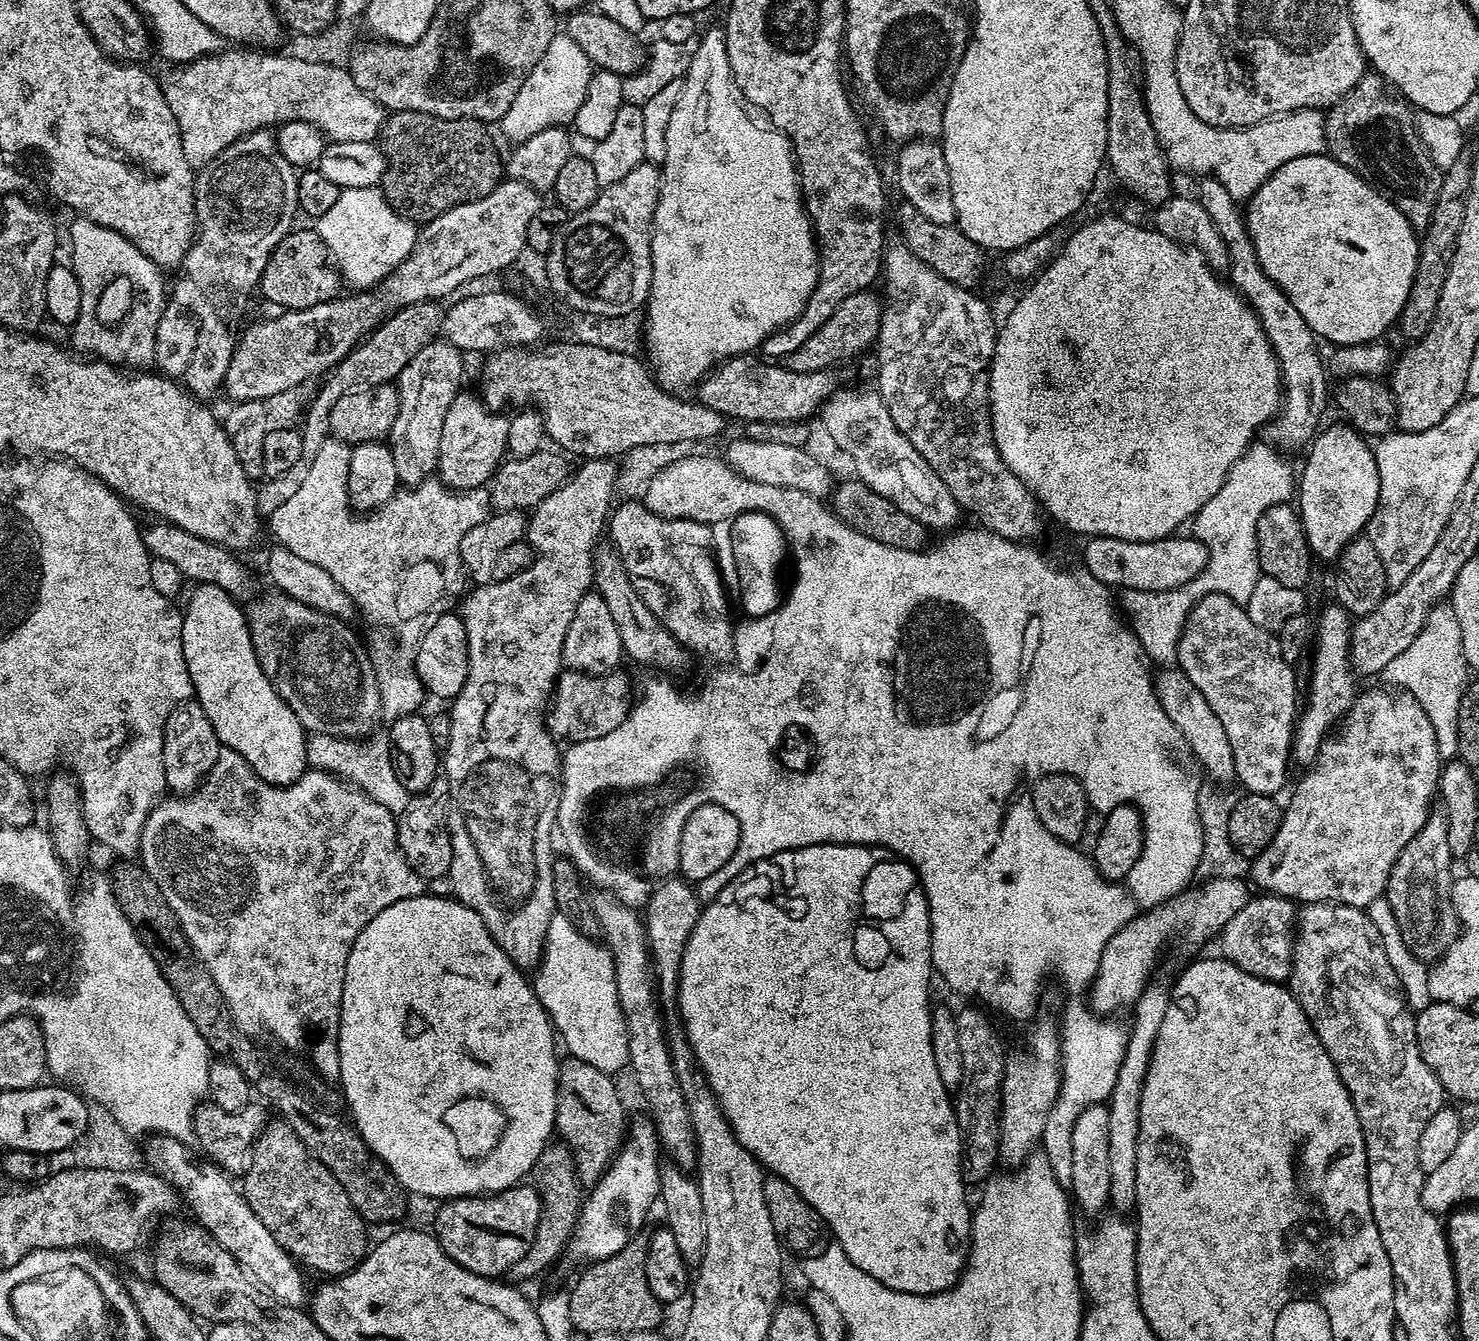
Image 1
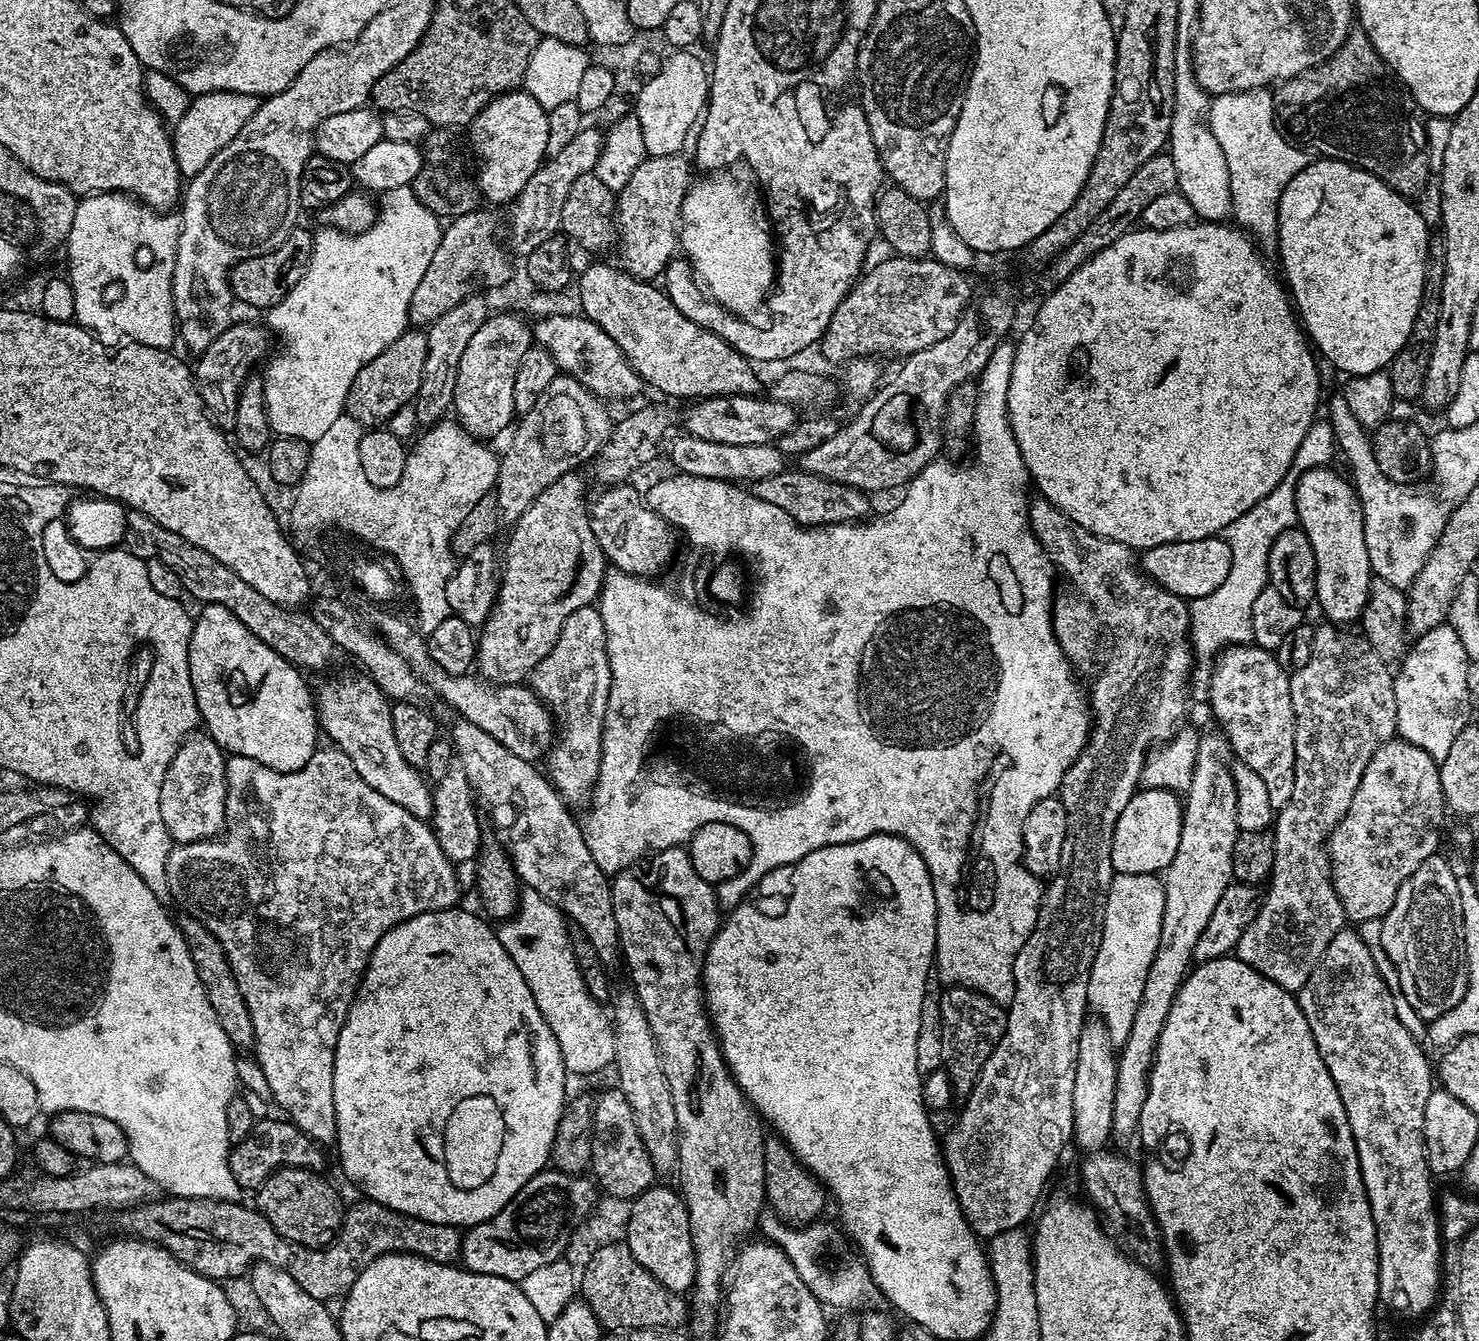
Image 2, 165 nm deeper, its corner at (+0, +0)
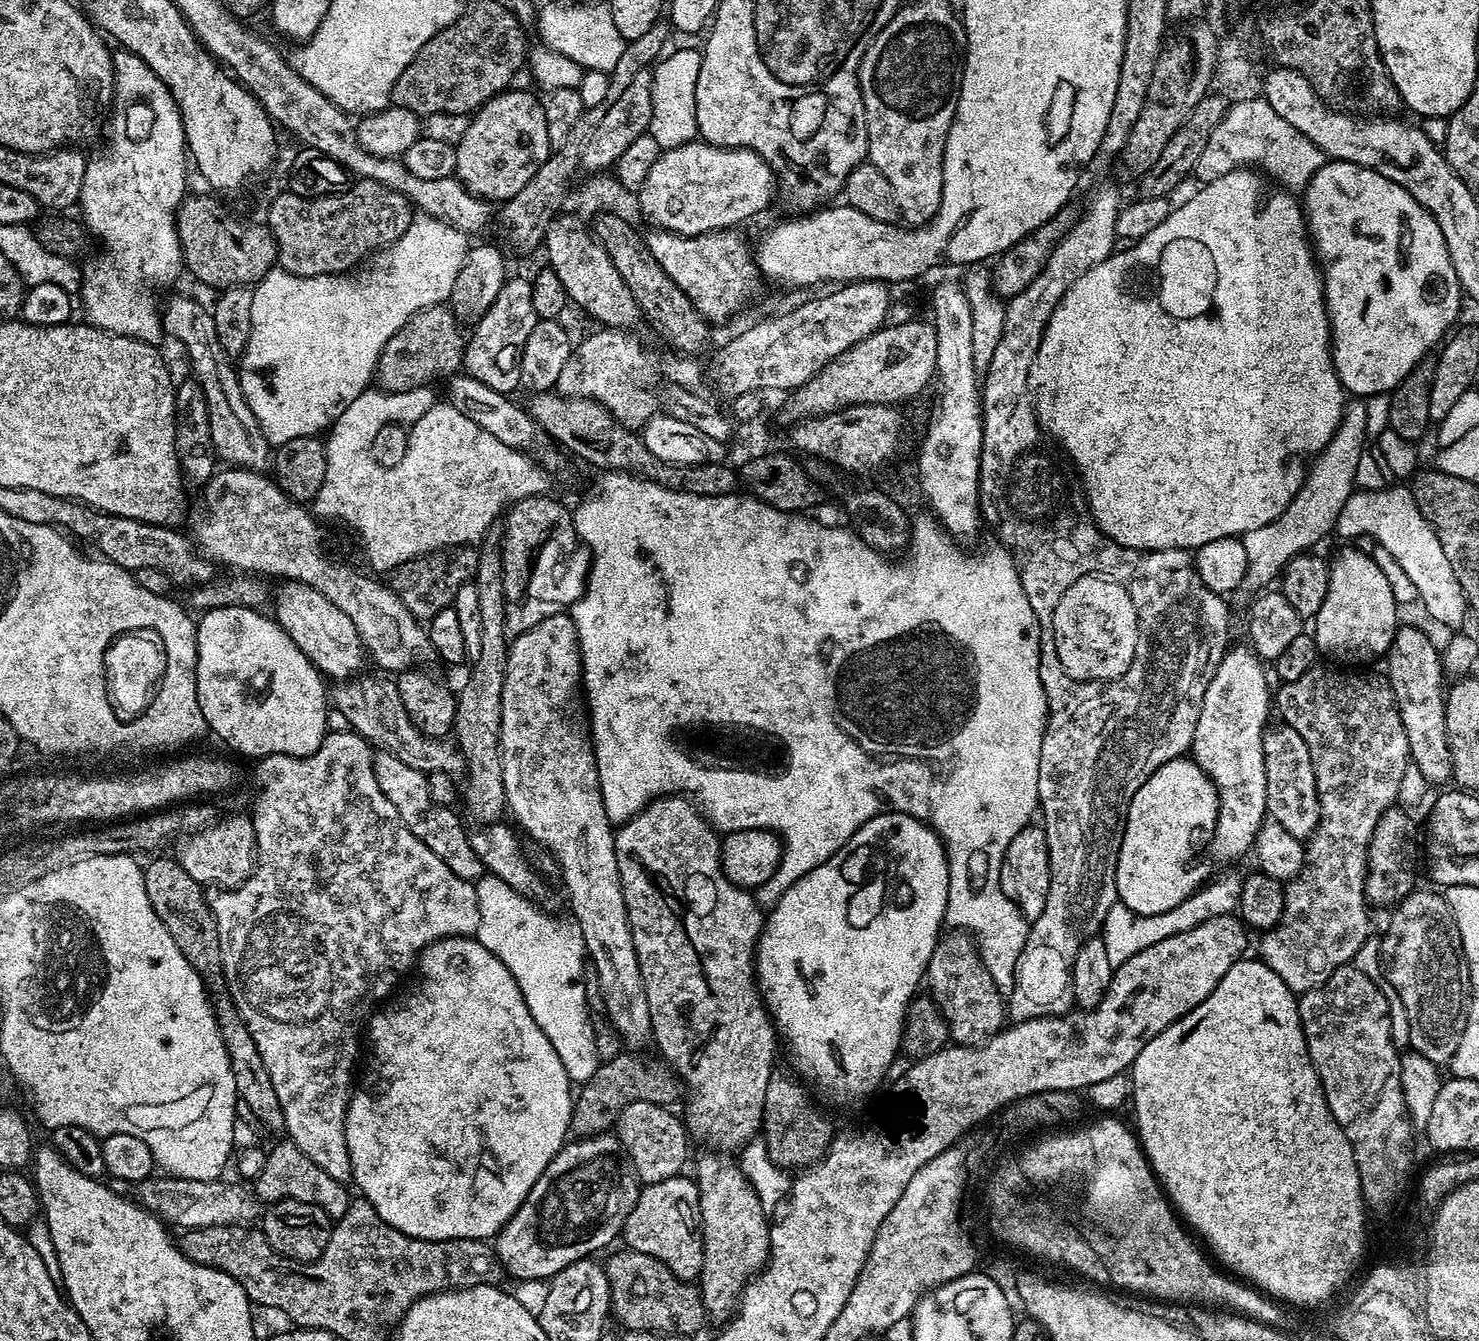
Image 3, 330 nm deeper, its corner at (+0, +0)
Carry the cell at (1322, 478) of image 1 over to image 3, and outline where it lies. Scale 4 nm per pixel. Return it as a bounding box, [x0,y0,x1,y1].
[1312,546,1400,663]

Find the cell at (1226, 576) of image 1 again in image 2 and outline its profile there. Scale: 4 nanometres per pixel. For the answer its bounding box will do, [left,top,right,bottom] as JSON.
[1190,418,1337,661]

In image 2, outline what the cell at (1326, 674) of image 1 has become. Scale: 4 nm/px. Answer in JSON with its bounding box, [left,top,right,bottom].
[1234,622,1397,994]

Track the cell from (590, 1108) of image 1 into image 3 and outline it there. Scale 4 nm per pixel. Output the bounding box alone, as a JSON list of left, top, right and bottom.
[615,1100,690,1185]

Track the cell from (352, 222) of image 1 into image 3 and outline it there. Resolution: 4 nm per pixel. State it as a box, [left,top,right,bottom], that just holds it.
[238,215,470,446]

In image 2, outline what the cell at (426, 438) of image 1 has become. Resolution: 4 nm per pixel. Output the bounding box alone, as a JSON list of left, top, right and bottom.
[414,294,490,426]

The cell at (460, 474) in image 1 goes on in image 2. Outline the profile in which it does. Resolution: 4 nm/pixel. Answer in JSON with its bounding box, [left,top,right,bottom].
[451,310,534,442]

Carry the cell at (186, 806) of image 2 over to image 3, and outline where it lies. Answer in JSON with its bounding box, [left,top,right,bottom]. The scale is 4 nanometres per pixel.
[178,814,256,890]

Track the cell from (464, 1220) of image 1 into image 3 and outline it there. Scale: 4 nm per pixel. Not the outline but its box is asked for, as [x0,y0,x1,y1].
[494,1134,641,1281]

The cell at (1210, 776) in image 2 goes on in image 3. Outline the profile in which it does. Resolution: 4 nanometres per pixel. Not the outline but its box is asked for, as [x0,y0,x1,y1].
[1190,646,1270,860]

